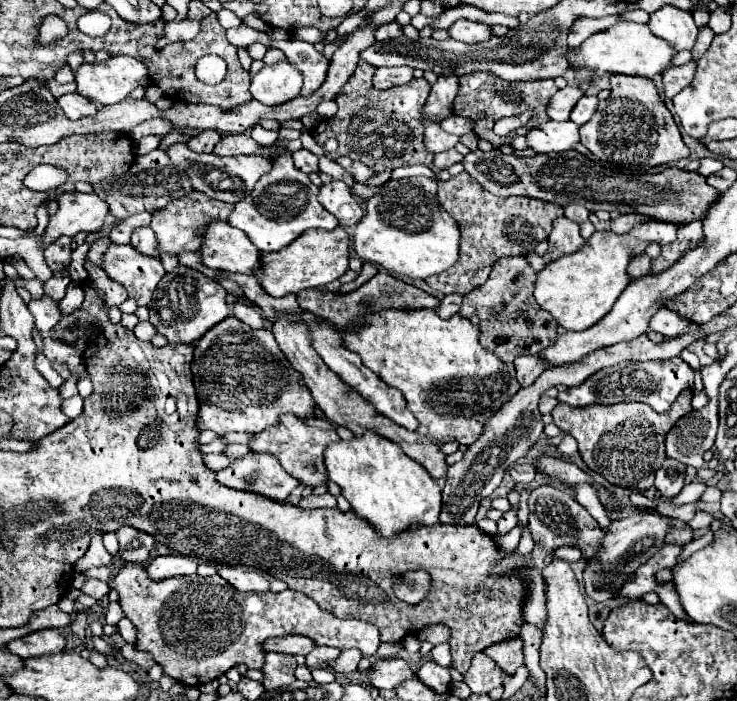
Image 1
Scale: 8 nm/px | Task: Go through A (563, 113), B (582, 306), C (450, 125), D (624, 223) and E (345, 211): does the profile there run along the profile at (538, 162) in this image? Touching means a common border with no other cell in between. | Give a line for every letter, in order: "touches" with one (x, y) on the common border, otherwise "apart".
A: apart
B: touches (665, 221)
C: apart
D: touches (638, 213)
E: apart

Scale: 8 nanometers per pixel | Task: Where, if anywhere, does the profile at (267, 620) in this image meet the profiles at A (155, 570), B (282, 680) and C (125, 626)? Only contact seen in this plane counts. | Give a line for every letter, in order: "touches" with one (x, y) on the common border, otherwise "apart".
A: touches (164, 578)
B: touches (264, 660)
C: touches (135, 628)

